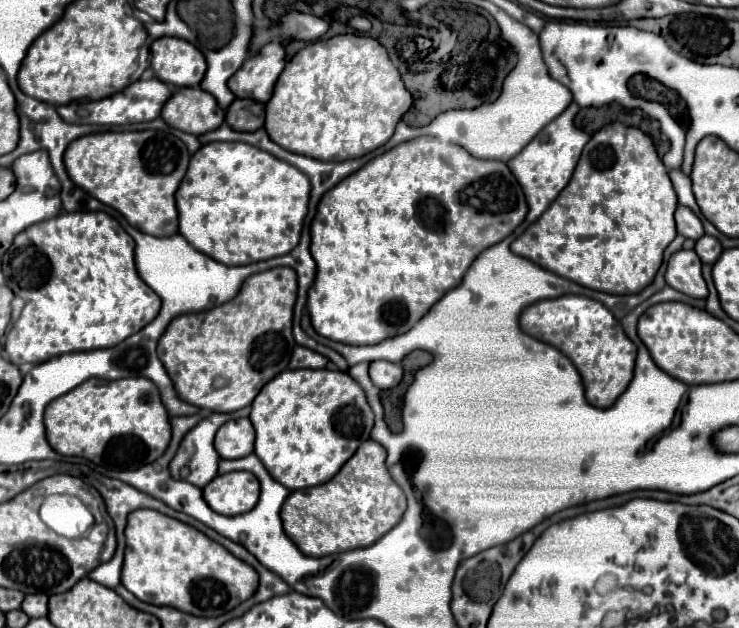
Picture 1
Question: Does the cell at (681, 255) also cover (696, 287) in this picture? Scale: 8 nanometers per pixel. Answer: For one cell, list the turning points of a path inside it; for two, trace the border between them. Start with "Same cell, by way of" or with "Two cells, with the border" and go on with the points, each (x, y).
Same cell, by way of (681, 272), (694, 287)

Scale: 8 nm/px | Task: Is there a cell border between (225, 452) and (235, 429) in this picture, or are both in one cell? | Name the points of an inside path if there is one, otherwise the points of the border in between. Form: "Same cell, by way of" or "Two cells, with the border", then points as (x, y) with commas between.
Same cell, by way of (228, 453), (242, 449)

